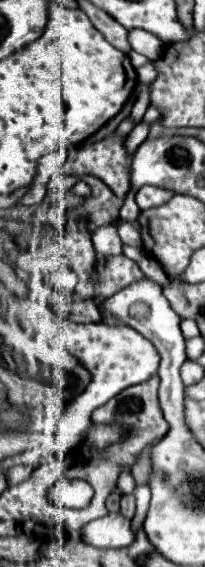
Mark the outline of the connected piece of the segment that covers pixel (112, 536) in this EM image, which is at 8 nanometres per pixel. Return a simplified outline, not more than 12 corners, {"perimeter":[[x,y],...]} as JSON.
{"perimeter":[[121,512],[89,522],[77,538],[99,548],[135,540]]}

